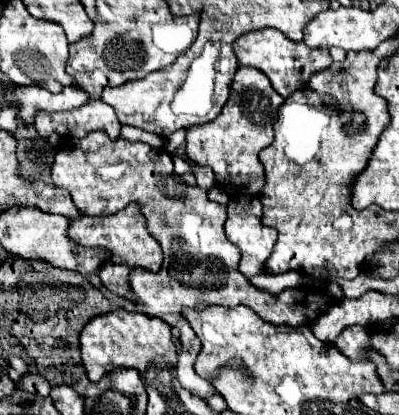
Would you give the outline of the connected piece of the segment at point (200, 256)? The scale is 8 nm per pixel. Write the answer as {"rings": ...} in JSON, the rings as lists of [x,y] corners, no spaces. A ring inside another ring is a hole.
{"rings":[[[93,131],[83,139],[69,139],[65,141],[65,145],[59,149],[59,153],[55,155],[53,161],[53,183],[59,187],[65,187],[71,197],[73,203],[77,205],[77,209],[83,215],[111,215],[121,211],[125,205],[129,205],[131,201],[141,203],[141,213],[147,217],[147,229],[149,233],[161,243],[161,249],[165,253],[165,261],[159,273],[149,273],[145,269],[137,267],[130,275],[129,283],[135,291],[133,291],[133,299],[135,303],[145,305],[145,313],[163,319],[165,323],[169,323],[173,327],[175,333],[179,333],[179,341],[181,347],[177,351],[177,377],[181,381],[181,385],[193,393],[197,393],[201,399],[207,399],[209,393],[217,393],[213,383],[209,383],[209,379],[201,379],[195,371],[193,371],[193,363],[199,355],[201,349],[201,341],[195,337],[195,331],[189,327],[189,321],[181,315],[181,309],[191,307],[191,309],[205,309],[209,305],[247,305],[251,307],[259,317],[263,317],[265,321],[273,321],[273,323],[289,323],[289,327],[299,327],[299,325],[311,325],[313,319],[317,319],[317,309],[319,313],[325,313],[331,303],[333,297],[323,291],[323,289],[307,289],[307,287],[295,287],[295,289],[283,289],[281,293],[269,293],[263,289],[253,287],[245,275],[241,275],[241,271],[237,271],[237,263],[239,263],[239,251],[235,251],[235,247],[229,243],[229,239],[225,237],[225,215],[227,215],[227,207],[221,203],[215,203],[207,197],[207,191],[201,189],[199,185],[189,185],[185,183],[173,169],[173,157],[165,151],[165,149],[151,149],[145,143],[131,143],[125,139],[117,139],[111,141],[105,131]],[[177,251],[187,251],[185,261],[179,261]],[[195,263],[201,265],[203,269],[203,281],[199,287],[195,287]]]}

